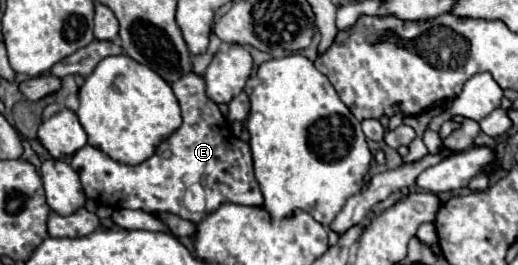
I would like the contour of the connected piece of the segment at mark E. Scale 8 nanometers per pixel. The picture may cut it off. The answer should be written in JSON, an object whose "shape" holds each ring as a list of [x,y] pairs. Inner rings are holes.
{"shape":[[[189,73],[171,83],[171,87],[181,105],[183,125],[157,147],[153,157],[139,165],[123,165],[91,145],[85,145],[73,155],[71,167],[79,173],[85,195],[95,203],[113,209],[173,213],[195,223],[217,211],[223,203],[261,207],[263,193],[253,173],[251,149],[245,141],[231,133],[231,127],[221,115],[217,103],[205,95],[205,81],[195,73]],[[163,151],[171,151],[171,157],[163,157]],[[191,183],[201,183],[203,187]]]}

